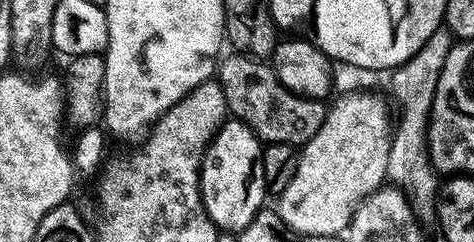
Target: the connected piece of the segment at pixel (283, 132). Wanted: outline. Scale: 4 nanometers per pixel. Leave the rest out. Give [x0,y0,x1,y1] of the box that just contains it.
[215,54,326,146]

